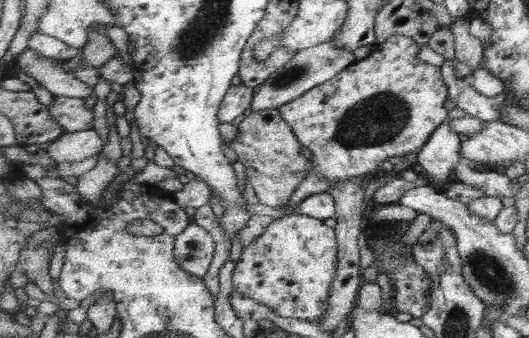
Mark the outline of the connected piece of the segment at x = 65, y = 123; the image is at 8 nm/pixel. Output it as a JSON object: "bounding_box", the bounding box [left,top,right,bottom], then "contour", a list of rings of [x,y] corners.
{"bounding_box":[50,96,95,132],"contour":[[[53,96],[50,112],[65,132],[87,131],[95,127],[95,113],[85,105],[85,98]]]}

